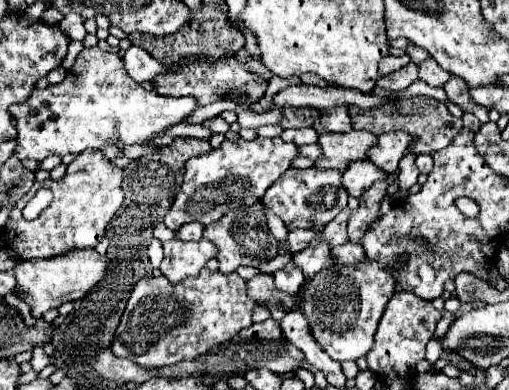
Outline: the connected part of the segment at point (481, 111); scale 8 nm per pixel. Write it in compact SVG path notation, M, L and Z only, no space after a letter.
M452 75L450 81L448 81L442 89L446 91L448 99L450 99L454 105L458 105L458 107L464 109L464 111L474 113L474 115L480 119L480 123L486 123L486 121L488 121L488 109L482 107L482 105L478 105L478 103L474 103L472 99L468 99L468 85L466 85L464 79L458 79L458 77Z

